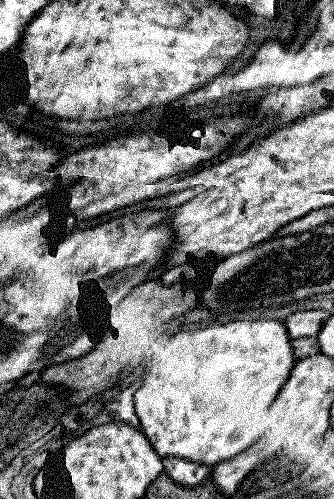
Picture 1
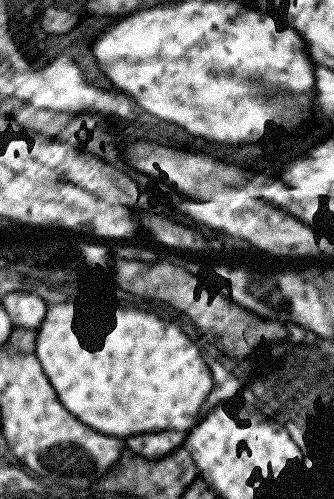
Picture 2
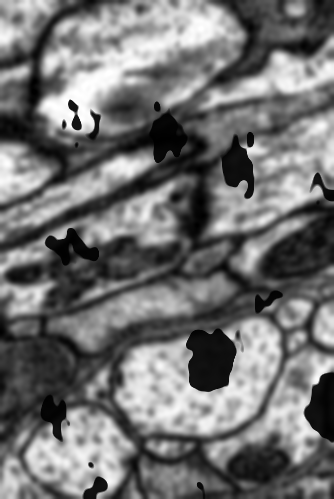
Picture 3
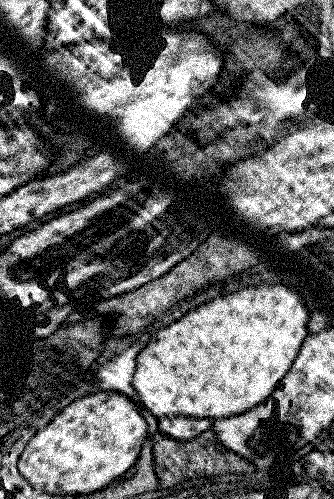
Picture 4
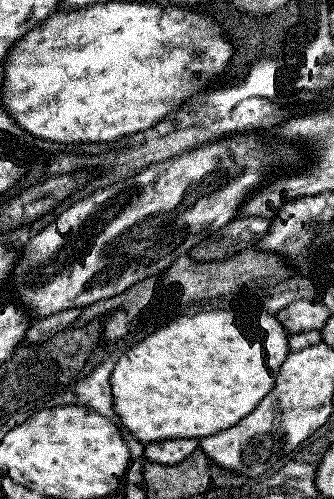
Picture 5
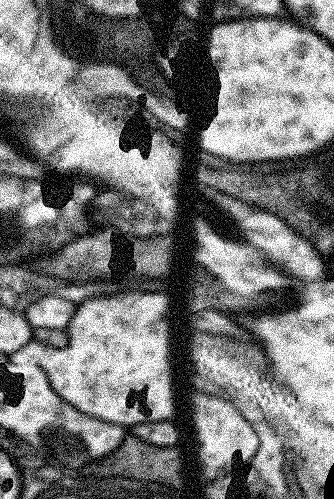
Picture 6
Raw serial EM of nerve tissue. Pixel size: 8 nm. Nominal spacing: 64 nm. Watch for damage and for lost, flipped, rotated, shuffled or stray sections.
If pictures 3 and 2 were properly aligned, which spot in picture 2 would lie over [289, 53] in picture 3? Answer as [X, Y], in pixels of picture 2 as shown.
[63, 69]

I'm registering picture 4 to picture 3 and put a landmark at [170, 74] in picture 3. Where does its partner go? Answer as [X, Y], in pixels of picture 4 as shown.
[142, 114]

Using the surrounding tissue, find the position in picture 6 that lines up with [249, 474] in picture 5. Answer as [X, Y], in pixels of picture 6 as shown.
[83, 470]

